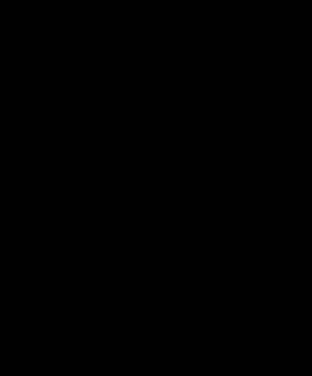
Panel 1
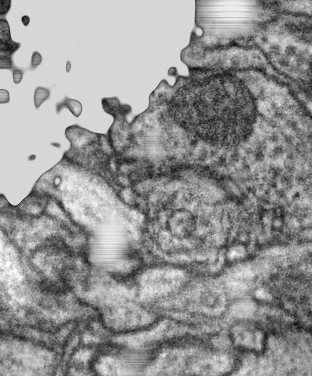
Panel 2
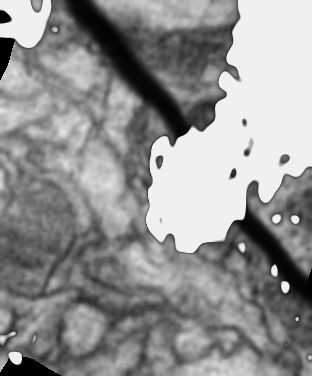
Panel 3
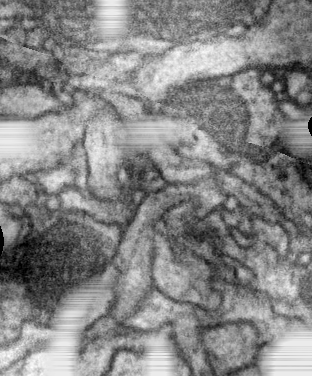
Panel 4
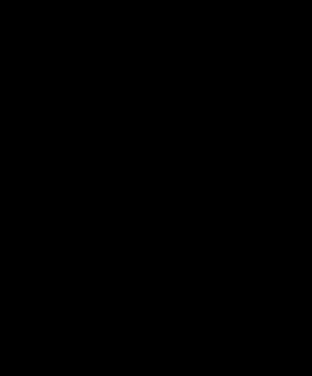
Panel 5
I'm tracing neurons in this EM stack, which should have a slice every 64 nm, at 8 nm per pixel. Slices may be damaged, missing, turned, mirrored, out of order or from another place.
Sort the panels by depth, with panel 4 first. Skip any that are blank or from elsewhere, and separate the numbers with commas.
4, 3, 2

